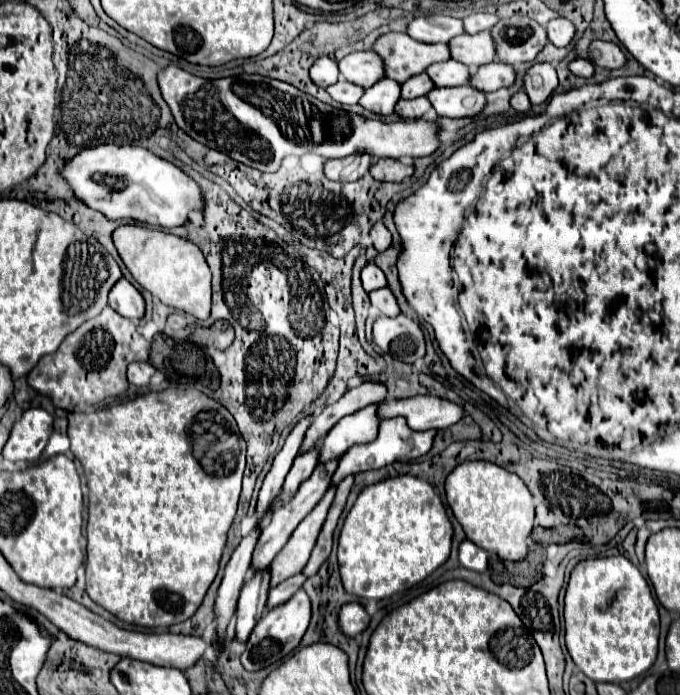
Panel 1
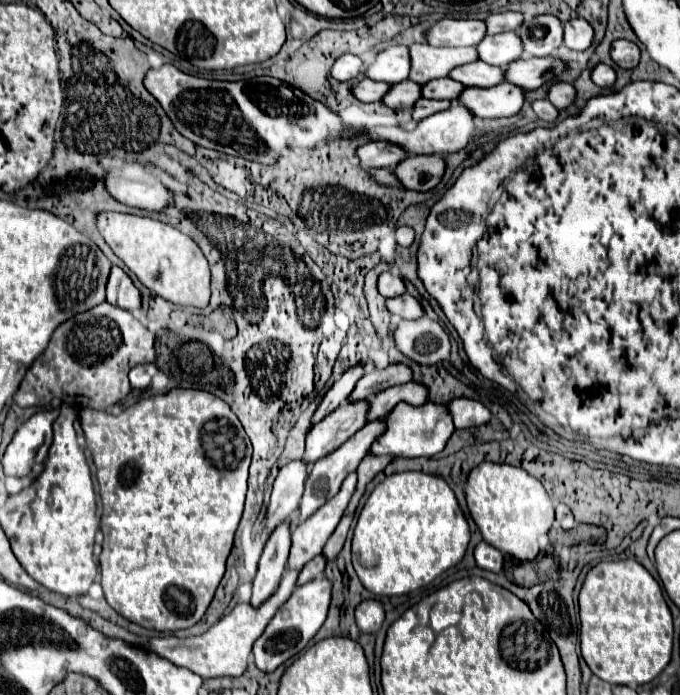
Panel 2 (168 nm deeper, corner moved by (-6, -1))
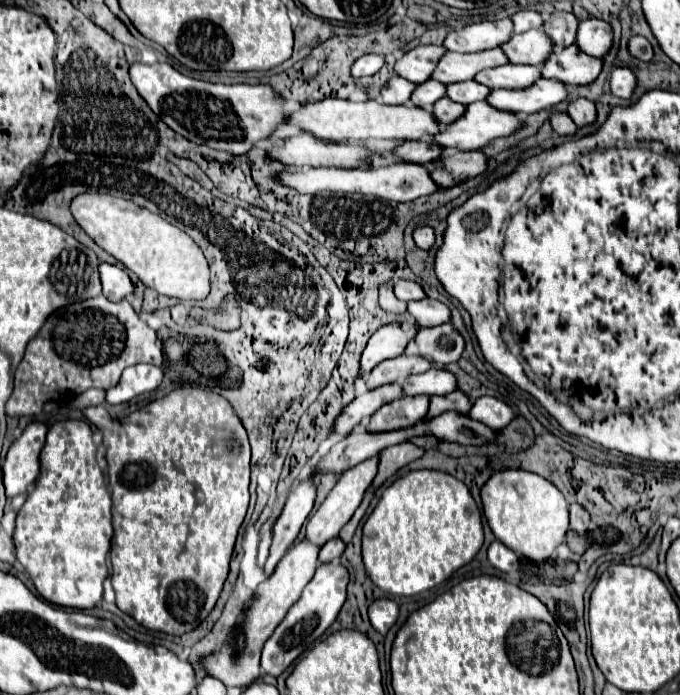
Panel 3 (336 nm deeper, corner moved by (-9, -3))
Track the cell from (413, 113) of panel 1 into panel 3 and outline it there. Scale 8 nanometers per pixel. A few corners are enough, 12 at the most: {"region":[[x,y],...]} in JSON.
{"region":[[447,97],[433,105],[439,127],[459,119],[465,105],[453,103]]}

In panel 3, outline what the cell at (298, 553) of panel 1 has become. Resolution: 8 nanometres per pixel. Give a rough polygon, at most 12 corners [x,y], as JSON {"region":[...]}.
{"region":[[377,455],[347,469],[307,523],[317,547],[339,535],[359,507]]}

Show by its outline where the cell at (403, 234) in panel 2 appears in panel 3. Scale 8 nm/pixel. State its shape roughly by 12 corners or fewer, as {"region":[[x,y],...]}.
{"region":[[417,227],[413,241],[419,249],[431,249],[435,235],[431,227]]}

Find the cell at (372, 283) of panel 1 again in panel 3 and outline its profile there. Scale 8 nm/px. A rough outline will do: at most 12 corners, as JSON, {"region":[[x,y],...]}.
{"region":[[397,281],[393,293],[399,301],[423,299],[415,281]]}

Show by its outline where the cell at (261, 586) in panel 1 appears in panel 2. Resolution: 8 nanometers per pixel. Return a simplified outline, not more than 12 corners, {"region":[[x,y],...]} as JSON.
{"region":[[290,523],[264,547],[252,589],[262,605],[278,587],[290,549]]}

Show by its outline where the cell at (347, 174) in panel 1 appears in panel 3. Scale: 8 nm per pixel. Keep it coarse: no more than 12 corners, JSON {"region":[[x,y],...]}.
{"region":[[403,141],[393,155],[427,165],[441,149],[427,141]]}

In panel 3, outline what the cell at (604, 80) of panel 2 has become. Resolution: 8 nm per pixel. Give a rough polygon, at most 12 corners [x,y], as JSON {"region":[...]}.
{"region":[[625,67],[611,73],[611,93],[629,99],[635,73]]}

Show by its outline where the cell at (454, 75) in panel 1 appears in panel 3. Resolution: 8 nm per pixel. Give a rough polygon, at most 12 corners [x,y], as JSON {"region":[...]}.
{"region":[[539,65],[483,69],[475,81],[489,89],[525,89],[539,79]]}

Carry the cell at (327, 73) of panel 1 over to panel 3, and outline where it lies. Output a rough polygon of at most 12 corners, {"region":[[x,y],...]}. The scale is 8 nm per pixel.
{"region":[[363,55],[351,65],[353,77],[375,75],[381,55]]}

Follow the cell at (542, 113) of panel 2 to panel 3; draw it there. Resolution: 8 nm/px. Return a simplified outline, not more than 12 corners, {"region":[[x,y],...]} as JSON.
{"region":[[551,113],[557,135],[573,135],[577,125],[567,113]]}

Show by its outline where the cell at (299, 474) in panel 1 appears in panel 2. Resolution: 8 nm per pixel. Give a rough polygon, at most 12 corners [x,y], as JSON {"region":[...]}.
{"region":[[368,401],[342,403],[306,439],[306,463],[366,425]]}

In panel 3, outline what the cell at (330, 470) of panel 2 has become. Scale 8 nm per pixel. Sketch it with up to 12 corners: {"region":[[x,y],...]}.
{"region":[[429,395],[395,399],[365,431],[411,427],[427,415]]}

